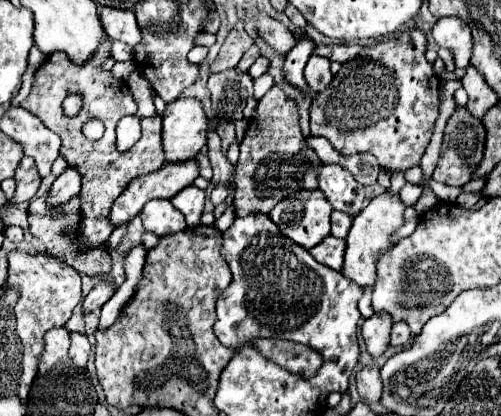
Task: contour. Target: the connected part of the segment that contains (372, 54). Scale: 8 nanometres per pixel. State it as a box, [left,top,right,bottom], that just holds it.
[310,29,440,171]

